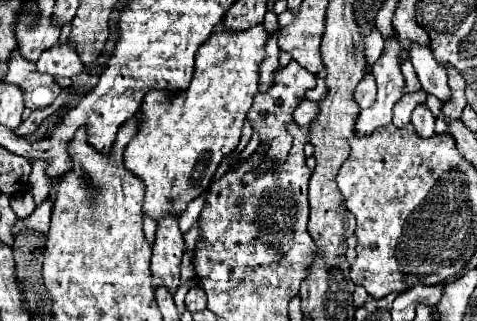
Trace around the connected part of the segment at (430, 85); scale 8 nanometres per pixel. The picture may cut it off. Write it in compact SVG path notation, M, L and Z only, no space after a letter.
M410 43L410 61L418 73L418 79L422 83L422 89L426 93L436 95L442 103L450 99L450 89L448 89L448 75L446 67L438 65L434 51L430 45L420 45L420 43Z

